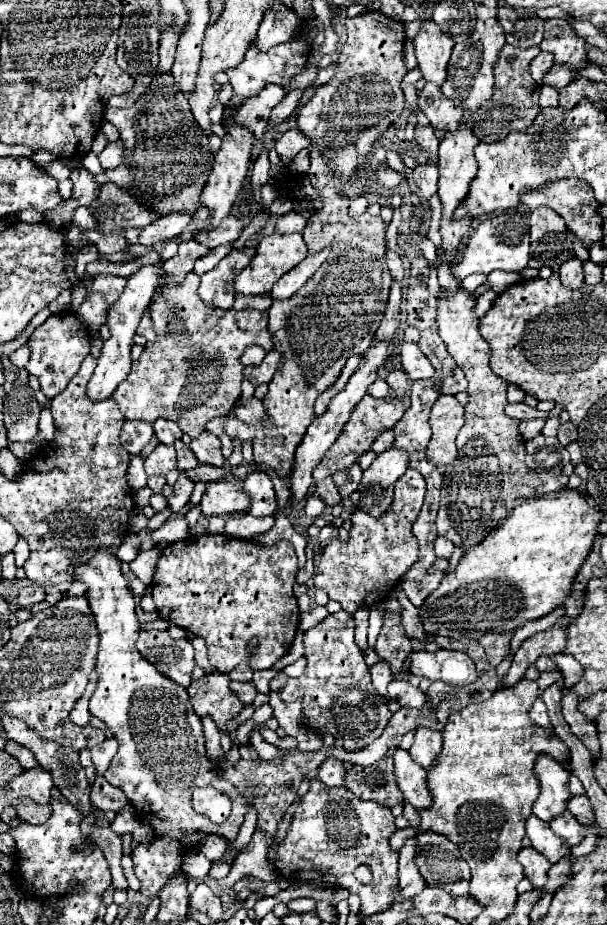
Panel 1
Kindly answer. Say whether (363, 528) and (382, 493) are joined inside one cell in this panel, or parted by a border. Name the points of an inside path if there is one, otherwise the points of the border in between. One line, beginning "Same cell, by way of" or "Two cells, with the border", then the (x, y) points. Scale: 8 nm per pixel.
Two cells, with the border (352, 510), (358, 509), (376, 518), (386, 515), (393, 504), (395, 485), (409, 470), (409, 467)

